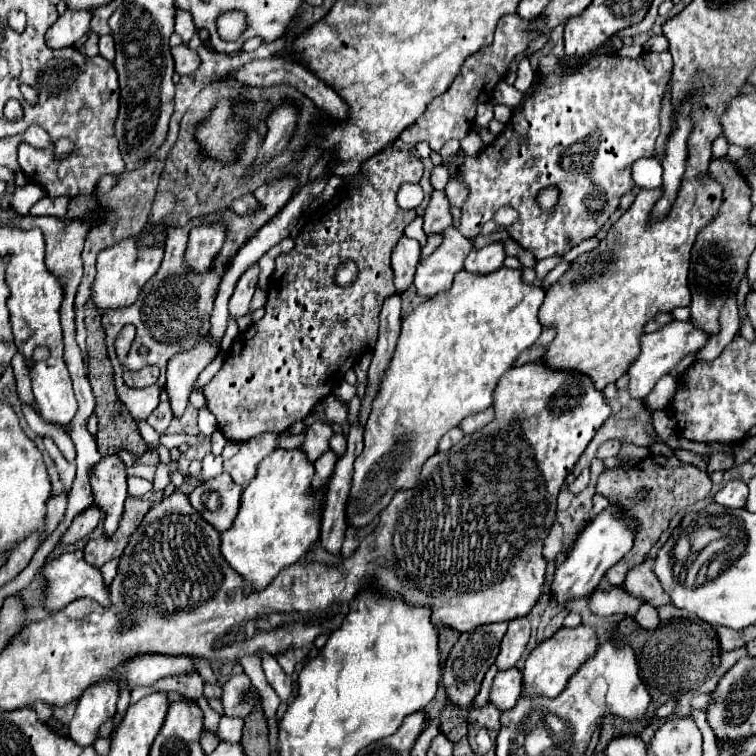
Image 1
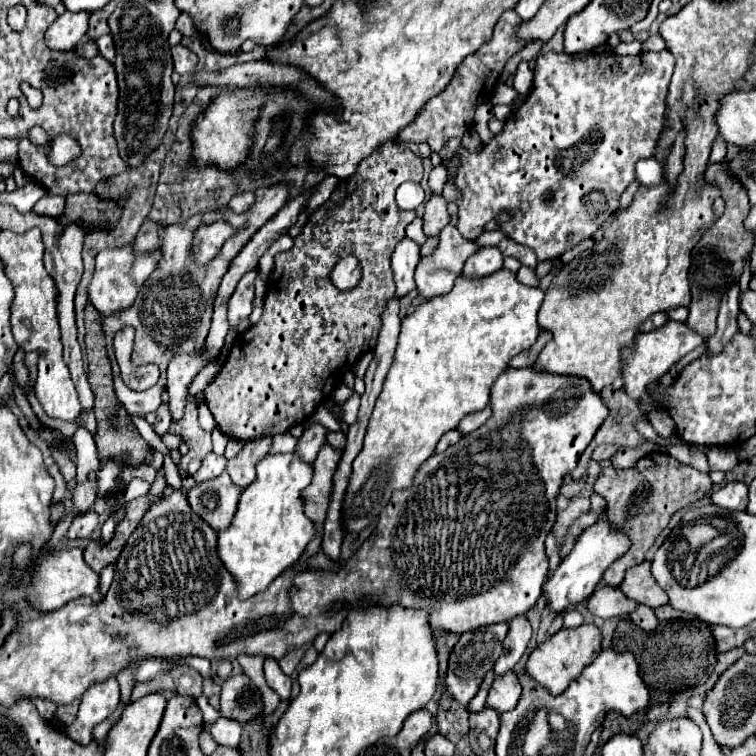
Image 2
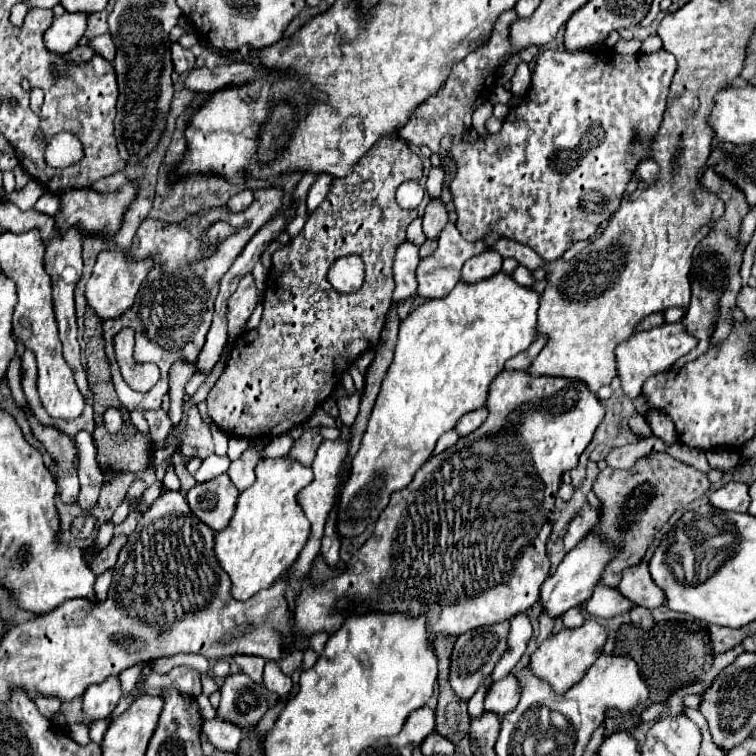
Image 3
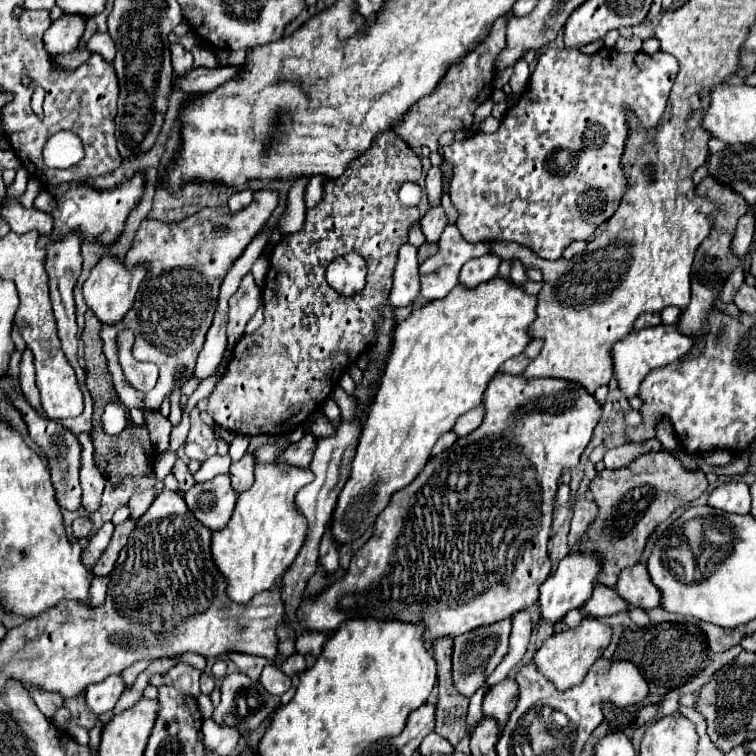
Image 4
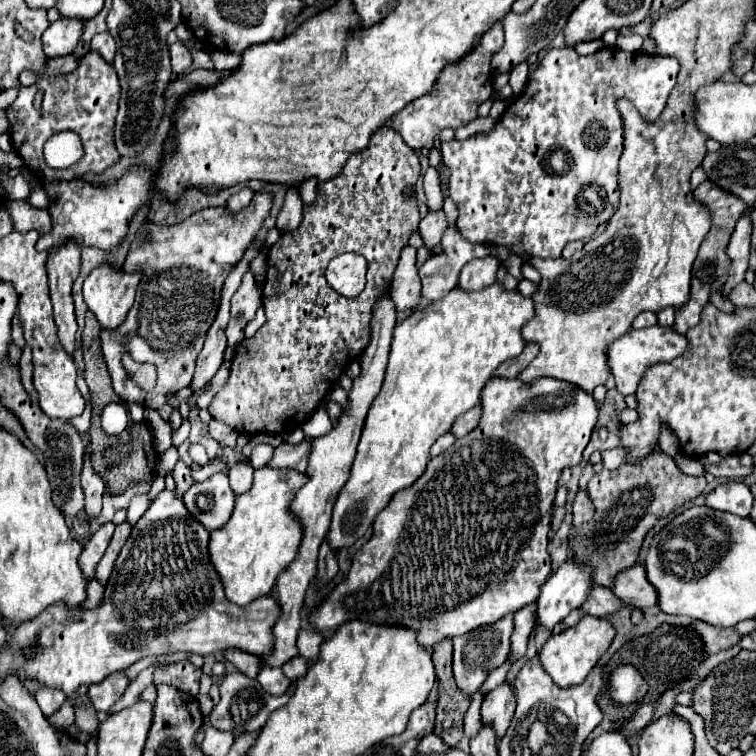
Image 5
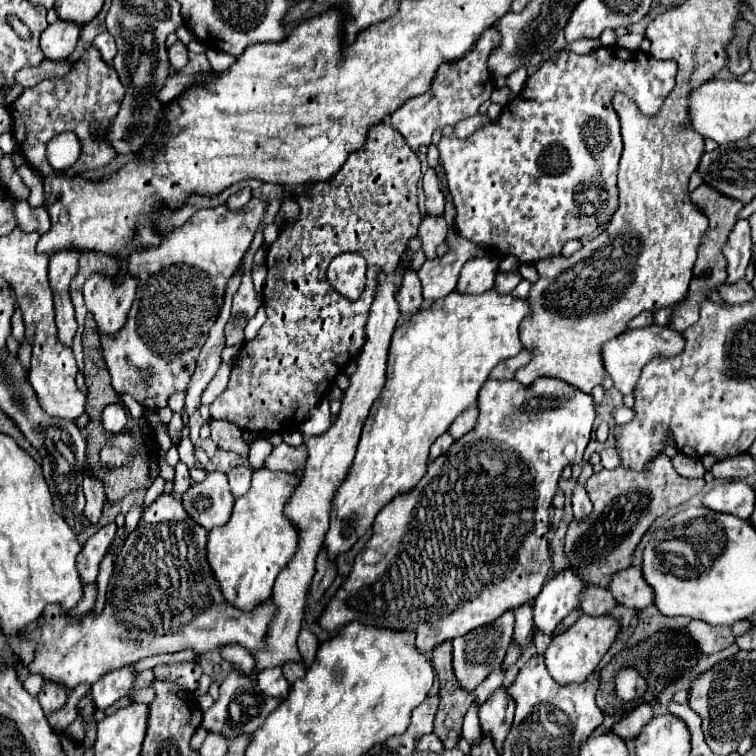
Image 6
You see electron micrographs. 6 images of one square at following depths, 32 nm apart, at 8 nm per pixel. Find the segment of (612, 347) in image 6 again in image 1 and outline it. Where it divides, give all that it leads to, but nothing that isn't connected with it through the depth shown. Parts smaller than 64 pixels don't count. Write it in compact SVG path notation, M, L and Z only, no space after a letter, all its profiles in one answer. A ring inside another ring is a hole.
M672 320L670 324L662 326L656 332L644 334L640 338L640 356L636 356L638 360L632 362L628 366L628 392L632 398L644 398L652 392L652 388L656 386L656 382L668 374L684 356L688 356L690 352L700 350L706 344L708 336L704 332L700 332L698 328L694 328L690 322L676 322Z

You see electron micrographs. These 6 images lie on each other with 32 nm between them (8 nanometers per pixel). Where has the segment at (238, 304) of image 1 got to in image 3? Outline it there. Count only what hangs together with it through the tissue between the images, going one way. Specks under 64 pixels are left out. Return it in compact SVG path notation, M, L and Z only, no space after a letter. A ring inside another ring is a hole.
M246 274L240 280L238 290L228 300L228 340L234 342L242 332L244 324L260 304L260 292L254 286L252 274Z

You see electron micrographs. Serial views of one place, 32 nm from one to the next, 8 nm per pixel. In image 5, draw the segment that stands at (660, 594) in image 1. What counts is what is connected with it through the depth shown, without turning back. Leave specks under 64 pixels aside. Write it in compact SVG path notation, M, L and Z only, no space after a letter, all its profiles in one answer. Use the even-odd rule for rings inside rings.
M640 564L626 568L624 572L618 572L616 580L612 584L612 592L628 608L644 610L644 608L656 606L656 602L658 602L658 594L652 588L652 584L646 580L644 566L640 566Z

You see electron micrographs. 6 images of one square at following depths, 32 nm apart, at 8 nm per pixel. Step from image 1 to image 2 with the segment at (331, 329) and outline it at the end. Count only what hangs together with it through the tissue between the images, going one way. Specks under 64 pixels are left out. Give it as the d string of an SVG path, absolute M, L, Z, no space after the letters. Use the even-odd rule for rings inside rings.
M398 140L380 144L380 148L366 156L350 178L340 180L330 198L310 214L306 226L294 238L294 246L274 256L274 270L268 276L260 322L236 336L226 364L206 388L208 410L226 436L252 440L264 434L274 436L288 432L294 424L314 414L316 406L342 382L346 370L352 370L358 356L374 350L382 326L382 312L394 296L390 258L396 244L406 236L406 226L416 218L416 210L400 210L394 200L396 188L406 180L422 180L422 158ZM344 256L356 256L362 264L362 280L348 292L336 290L330 282L332 264Z

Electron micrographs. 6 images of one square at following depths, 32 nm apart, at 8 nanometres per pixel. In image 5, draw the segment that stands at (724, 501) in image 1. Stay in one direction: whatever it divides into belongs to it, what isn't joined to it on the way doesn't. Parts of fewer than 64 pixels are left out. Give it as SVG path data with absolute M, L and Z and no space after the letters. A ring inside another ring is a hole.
M724 482L718 484L708 496L706 496L706 506L722 512L730 512L736 516L750 516L754 496L750 488L744 482Z

